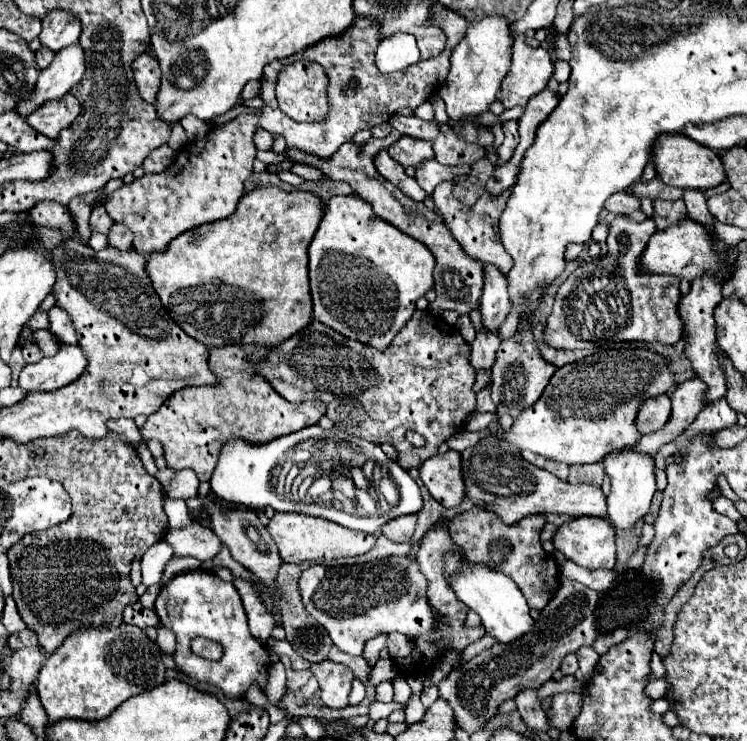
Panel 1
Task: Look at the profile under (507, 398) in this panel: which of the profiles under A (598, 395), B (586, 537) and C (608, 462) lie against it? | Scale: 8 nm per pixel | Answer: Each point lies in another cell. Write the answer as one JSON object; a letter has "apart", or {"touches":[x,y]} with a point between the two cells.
{"A":{"touches":[539,397]},"B":"apart","C":"apart"}

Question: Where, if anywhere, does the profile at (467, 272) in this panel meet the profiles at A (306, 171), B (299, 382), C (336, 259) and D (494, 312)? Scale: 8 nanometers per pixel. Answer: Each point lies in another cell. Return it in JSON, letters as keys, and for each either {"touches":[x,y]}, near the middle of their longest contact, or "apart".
{"A":{"touches":[312,165]},"B":{"touches":[434,312]},"C":{"touches":[403,232]},"D":{"touches":[483,285]}}

